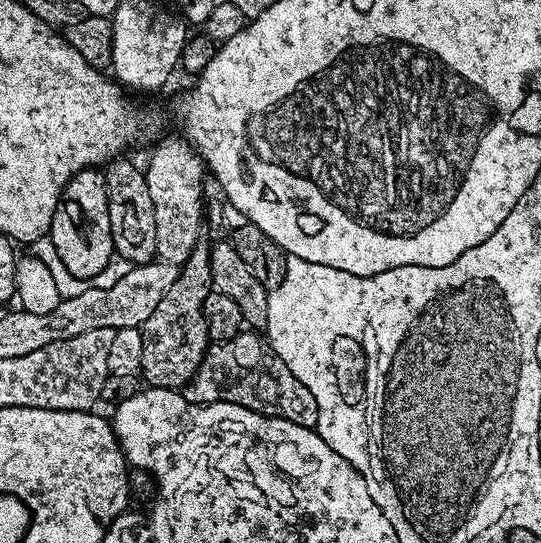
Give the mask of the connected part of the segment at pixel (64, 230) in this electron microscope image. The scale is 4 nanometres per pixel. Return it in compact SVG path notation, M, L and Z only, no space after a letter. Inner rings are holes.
M97 168L81 169L66 184L66 189L58 200L48 236L56 247L56 255L60 255L62 265L68 267L73 277L93 279L100 275L100 271L104 271L104 267L108 267L115 256L112 223L108 223L106 178Z

